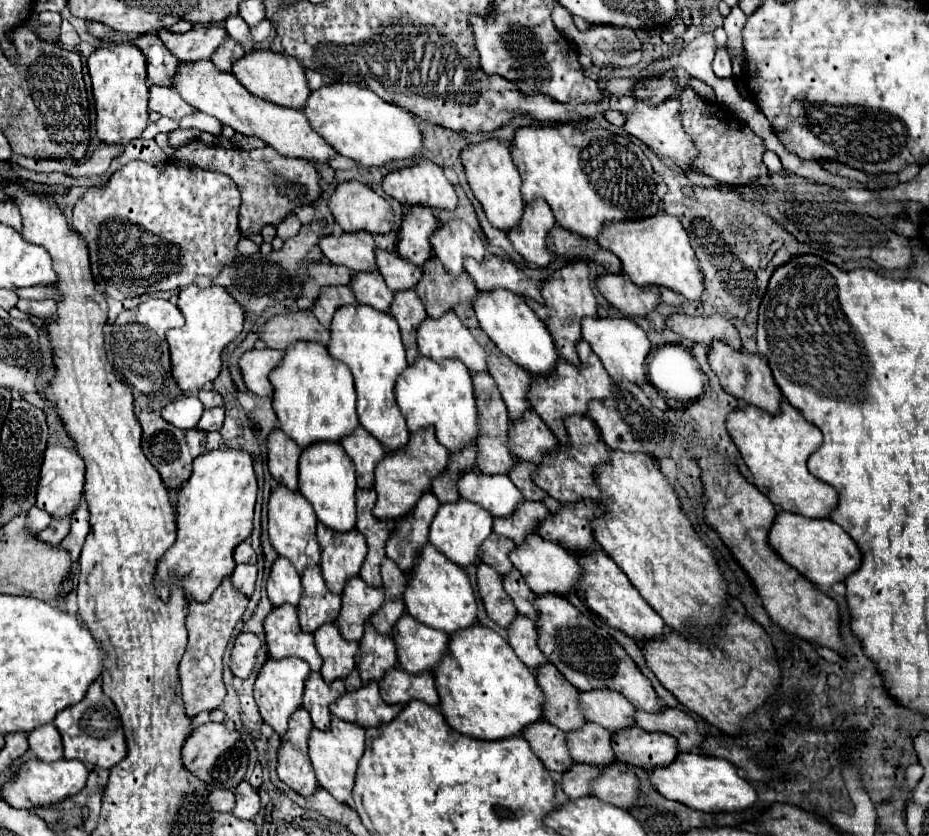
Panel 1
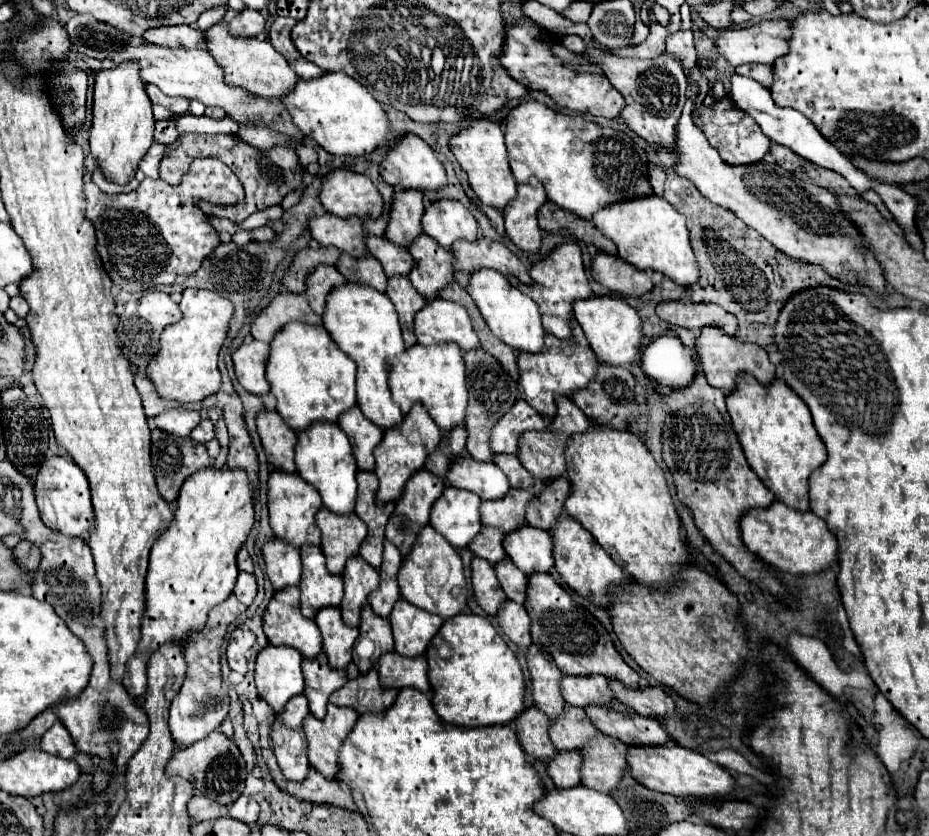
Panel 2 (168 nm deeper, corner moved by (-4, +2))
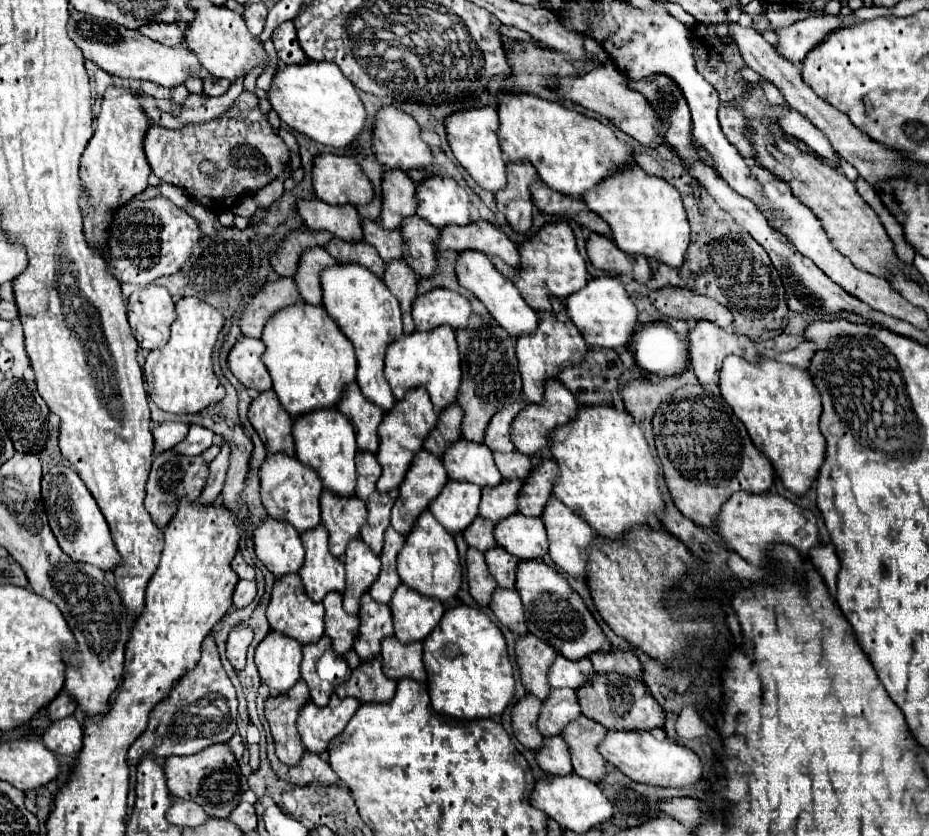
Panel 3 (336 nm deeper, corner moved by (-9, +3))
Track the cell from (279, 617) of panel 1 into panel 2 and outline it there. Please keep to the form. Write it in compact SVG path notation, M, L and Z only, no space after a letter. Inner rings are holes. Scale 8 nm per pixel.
M287 586L273 594L263 614L263 628L271 644L287 644L313 658L321 650L321 632L315 620L301 614L299 588Z

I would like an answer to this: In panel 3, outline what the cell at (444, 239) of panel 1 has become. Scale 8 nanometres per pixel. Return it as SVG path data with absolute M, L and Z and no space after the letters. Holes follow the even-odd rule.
M430 177L418 185L416 215L436 229L444 229L446 225L468 225L472 221L468 193L448 177Z

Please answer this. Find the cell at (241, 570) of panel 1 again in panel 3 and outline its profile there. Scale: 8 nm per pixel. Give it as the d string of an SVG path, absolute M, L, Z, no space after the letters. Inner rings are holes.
M238 581L234 589L234 605L236 607L246 607L254 601L256 597L256 581Z

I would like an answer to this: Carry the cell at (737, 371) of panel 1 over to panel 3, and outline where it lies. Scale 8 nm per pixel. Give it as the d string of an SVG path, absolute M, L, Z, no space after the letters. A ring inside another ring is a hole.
M698 321L692 329L690 329L690 335L688 335L688 355L690 355L690 365L698 377L698 381L702 385L708 385L708 383L718 383L720 381L720 367L722 367L722 361L728 357L728 355L738 355L746 361L760 361L762 353L758 351L756 343L744 335L734 335L718 325L712 325L710 321Z

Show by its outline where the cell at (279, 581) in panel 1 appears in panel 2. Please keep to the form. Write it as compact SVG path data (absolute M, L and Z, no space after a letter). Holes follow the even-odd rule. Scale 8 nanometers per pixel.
M271 538L261 548L267 576L275 590L281 590L285 586L295 586L301 580L301 556L295 546L289 546L281 538Z

